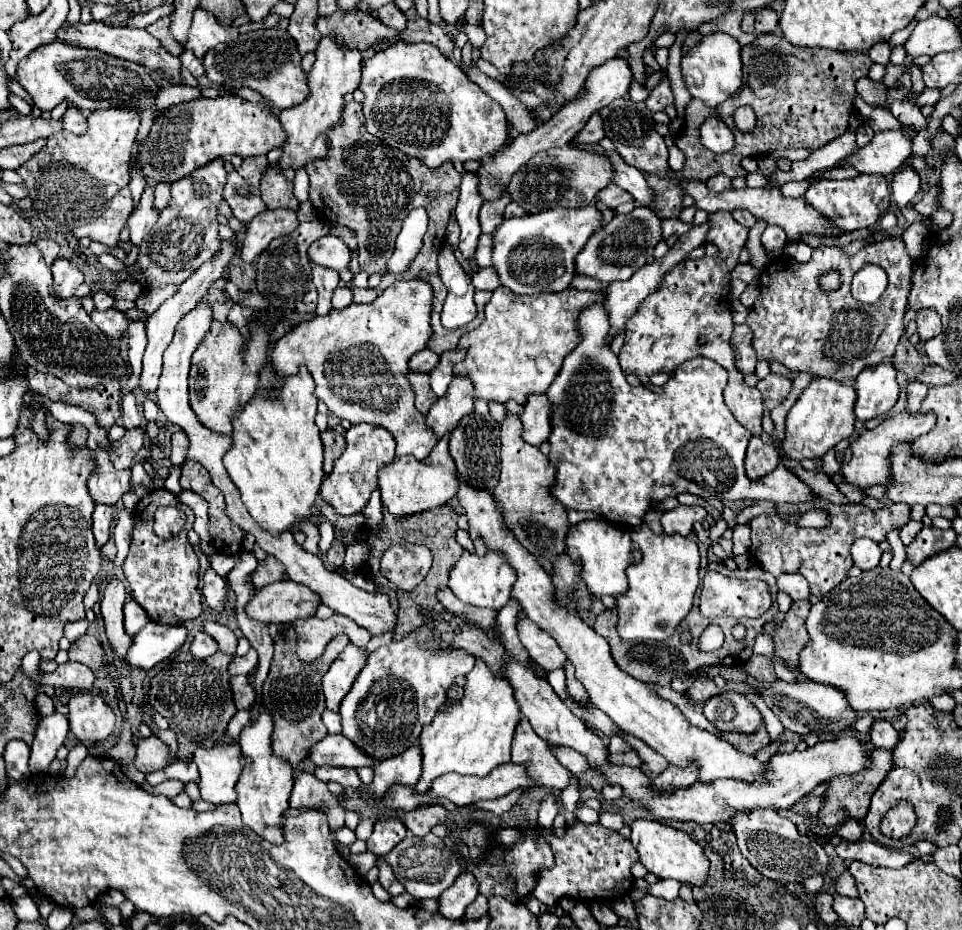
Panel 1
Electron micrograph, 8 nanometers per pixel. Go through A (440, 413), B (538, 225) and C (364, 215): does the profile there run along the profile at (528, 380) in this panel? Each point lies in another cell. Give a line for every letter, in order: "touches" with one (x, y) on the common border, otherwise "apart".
A: touches (470, 381)
B: touches (534, 294)
C: touches (480, 322)

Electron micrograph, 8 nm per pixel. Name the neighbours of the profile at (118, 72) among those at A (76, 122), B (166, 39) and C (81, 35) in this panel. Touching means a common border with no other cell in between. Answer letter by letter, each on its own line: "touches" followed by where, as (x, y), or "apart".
A: touches (78, 107)
B: apart
C: touches (104, 53)

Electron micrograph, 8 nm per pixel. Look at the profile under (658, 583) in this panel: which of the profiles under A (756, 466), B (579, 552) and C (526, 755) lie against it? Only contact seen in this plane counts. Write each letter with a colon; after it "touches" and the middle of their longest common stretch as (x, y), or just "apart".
A: apart
B: touches (627, 581)
C: apart

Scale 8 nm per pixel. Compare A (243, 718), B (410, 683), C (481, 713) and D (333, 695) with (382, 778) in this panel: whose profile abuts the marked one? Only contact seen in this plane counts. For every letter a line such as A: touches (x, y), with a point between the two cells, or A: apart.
A: apart
B: touches (398, 754)
C: touches (420, 765)
D: apart

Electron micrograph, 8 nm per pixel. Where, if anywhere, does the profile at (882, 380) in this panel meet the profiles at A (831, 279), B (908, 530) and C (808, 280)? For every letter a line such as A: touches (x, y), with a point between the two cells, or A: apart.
A: apart
B: apart
C: touches (866, 367)

